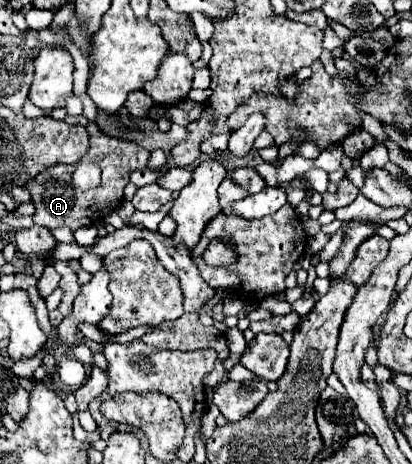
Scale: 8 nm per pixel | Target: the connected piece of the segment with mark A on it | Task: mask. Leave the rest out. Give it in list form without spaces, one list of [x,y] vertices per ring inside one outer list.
[[[95,123],[87,125],[87,131],[91,135],[91,147],[85,155],[85,161],[101,161],[101,183],[97,189],[91,191],[77,191],[71,185],[71,171],[73,165],[53,165],[45,171],[41,171],[33,181],[27,183],[27,189],[33,197],[33,205],[37,207],[33,221],[37,225],[43,225],[47,229],[55,227],[69,227],[71,231],[77,231],[79,227],[89,227],[99,221],[103,221],[109,213],[113,213],[121,201],[123,201],[123,189],[129,181],[129,173],[141,167],[147,167],[149,151],[137,143],[121,141],[115,137],[107,137],[99,131]]]

